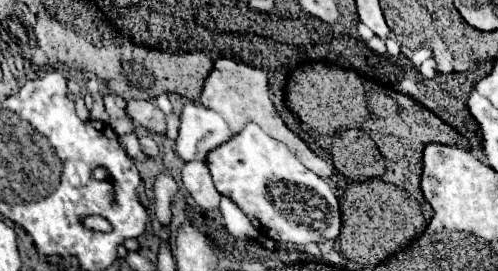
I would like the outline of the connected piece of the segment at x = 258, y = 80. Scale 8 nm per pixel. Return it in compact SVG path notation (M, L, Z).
M218 58L214 62L214 70L208 74L206 78L206 84L204 84L204 92L202 92L202 98L200 102L218 112L230 126L230 130L234 134L238 134L248 122L256 122L266 134L270 134L272 138L284 142L296 156L298 160L308 168L312 170L314 174L318 174L320 178L330 178L336 174L334 166L326 160L322 160L320 156L316 156L292 130L288 130L288 126L284 124L284 120L278 116L270 96L268 96L268 76L266 72L262 70L254 70L242 62L236 62L236 60L228 60L228 58Z

